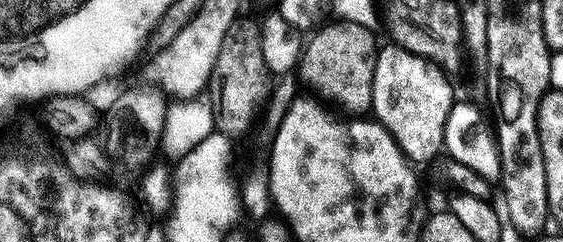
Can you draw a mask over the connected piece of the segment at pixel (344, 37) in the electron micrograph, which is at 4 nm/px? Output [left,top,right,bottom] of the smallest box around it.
[297,18,377,117]

